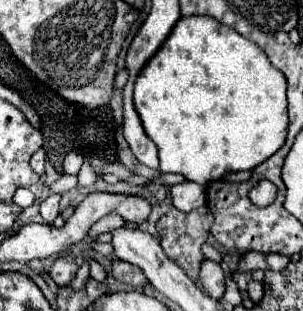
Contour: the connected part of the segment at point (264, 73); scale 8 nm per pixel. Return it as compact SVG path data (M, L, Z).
M183 16L163 46L147 60L135 80L133 102L147 136L159 148L161 172L183 174L187 180L207 184L227 172L251 170L265 162L285 142L287 96L285 76L273 68L267 54L229 26L207 16Z

